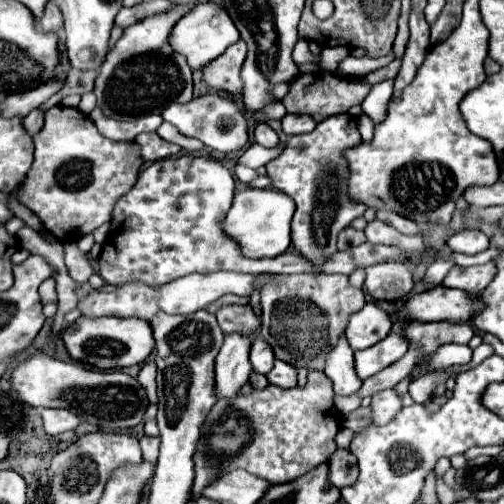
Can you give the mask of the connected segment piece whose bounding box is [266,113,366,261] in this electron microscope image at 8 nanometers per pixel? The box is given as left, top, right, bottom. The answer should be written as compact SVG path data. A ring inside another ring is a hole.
M348 113L330 115L320 121L312 133L290 137L284 153L266 165L272 187L288 193L296 203L292 219L292 245L302 253L302 257L310 257L310 261L326 261L326 257L334 255L338 251L338 233L366 211L364 205L352 203L346 197L348 165L342 161L342 151L358 143L360 133L356 119Z

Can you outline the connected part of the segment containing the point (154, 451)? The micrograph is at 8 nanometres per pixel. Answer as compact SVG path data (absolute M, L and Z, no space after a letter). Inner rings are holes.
M144 435L144 437L140 439L140 447L142 447L142 455L144 455L144 459L156 463L156 459L158 459L160 439L158 439L158 437L148 437L148 435Z

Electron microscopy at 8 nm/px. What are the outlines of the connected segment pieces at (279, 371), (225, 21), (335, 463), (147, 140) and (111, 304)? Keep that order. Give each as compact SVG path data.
M274 361L274 367L270 373L266 373L266 379L272 383L272 385L278 385L282 389L288 389L288 387L294 387L296 385L296 375L298 371L294 369L294 365L286 365L286 361Z
M198 3L188 15L184 15L172 29L170 45L176 53L184 55L188 59L188 65L192 69L202 69L208 61L218 57L226 51L226 47L234 45L240 39L238 29L234 27L234 21L230 21L230 15L226 13L226 7L222 3Z
M336 449L336 453L332 453L328 459L328 477L330 483L338 489L352 485L358 477L356 457L348 449Z
M156 132L140 133L136 137L136 143L140 143L142 147L142 157L146 161L158 161L158 159L166 159L166 157L172 157L176 155L178 151L182 151L182 147L176 147L164 139L160 139L160 136Z
M144 283L120 285L116 291L94 291L86 295L80 305L82 317L140 317L152 321L158 313L158 291Z

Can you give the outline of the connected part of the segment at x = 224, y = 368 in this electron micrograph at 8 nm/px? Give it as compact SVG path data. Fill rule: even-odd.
M254 329L252 335L232 333L226 335L224 345L216 357L216 395L222 397L236 397L240 393L240 387L248 383L248 377L252 373L250 365L250 345L258 337L258 329Z

